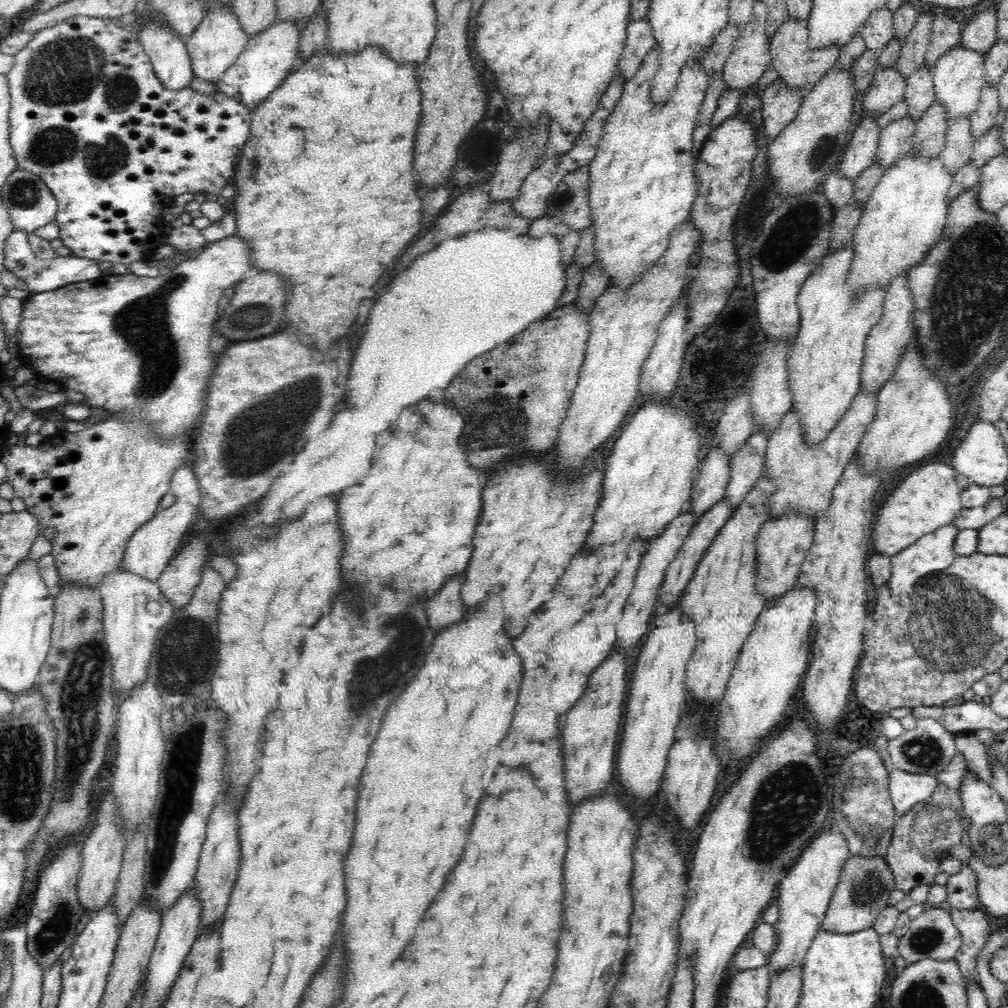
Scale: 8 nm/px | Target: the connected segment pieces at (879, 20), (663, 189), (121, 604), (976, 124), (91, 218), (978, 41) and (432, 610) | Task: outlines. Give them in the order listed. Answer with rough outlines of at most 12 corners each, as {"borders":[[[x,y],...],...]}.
{"borders":[[[878,9],[863,26],[866,48],[878,57],[895,34],[892,11]],[[656,44],[589,166],[594,253],[627,292],[690,220],[708,73],[652,104]],[[120,566],[96,587],[122,700],[148,678],[175,614],[157,581]],[[985,83],[969,116],[974,140],[994,126],[1000,97]],[[71,16],[8,74],[17,166],[130,265],[231,184],[251,112]],[[996,4],[974,14],[960,45],[987,54],[996,38]],[[452,578],[428,602],[428,622],[436,632],[464,618],[462,582]]]}

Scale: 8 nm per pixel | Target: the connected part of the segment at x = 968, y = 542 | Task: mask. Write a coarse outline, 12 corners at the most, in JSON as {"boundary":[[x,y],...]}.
{"boundary":[[954,522],[891,558],[890,594],[977,551],[978,530]]}

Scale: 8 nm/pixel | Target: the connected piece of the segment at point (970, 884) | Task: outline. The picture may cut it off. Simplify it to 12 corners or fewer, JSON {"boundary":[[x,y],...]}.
{"boundary":[[970,867],[949,876],[947,901],[960,910],[979,908],[977,876]]}

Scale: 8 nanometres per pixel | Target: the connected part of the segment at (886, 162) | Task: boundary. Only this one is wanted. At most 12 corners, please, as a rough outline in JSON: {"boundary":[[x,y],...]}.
{"boundary":[[908,113],[879,136],[876,163],[888,170],[912,152],[917,124]]}

